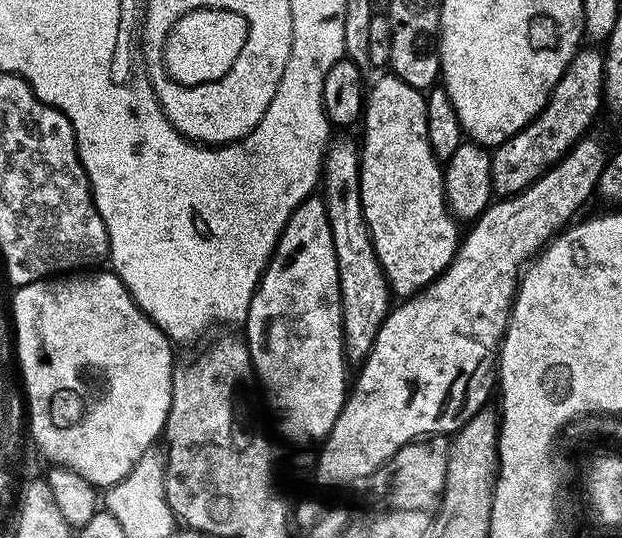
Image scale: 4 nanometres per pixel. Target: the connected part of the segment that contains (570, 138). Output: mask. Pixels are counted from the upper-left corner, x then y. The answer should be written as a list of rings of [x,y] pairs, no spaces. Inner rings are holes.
[[[579,48],[568,63],[564,75],[556,83],[556,87],[550,93],[550,98],[546,100],[546,106],[519,133],[512,135],[503,145],[499,145],[493,150],[492,183],[499,194],[513,195],[526,189],[532,183],[536,183],[536,179],[543,177],[557,161],[561,161],[566,156],[566,152],[574,146],[574,142],[591,132],[590,124],[593,123],[598,108],[601,110],[604,105],[602,84],[606,78],[606,58],[601,48],[586,48]]]

